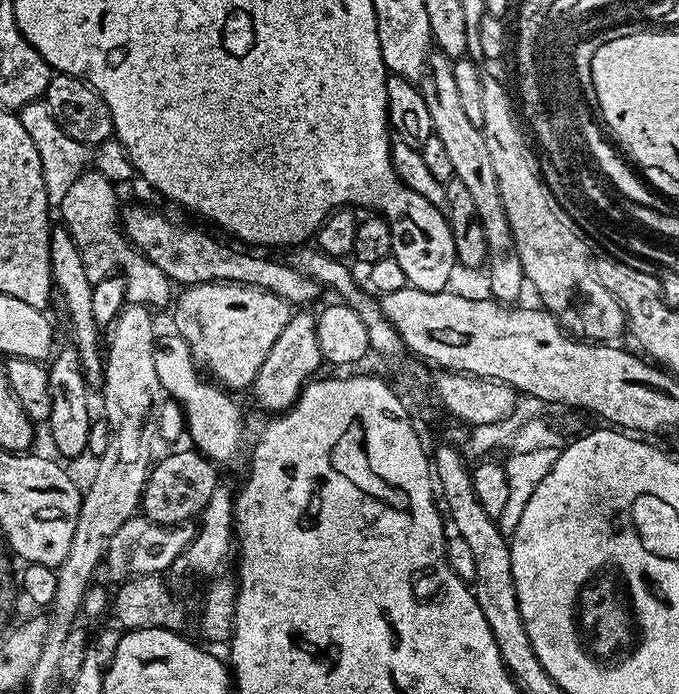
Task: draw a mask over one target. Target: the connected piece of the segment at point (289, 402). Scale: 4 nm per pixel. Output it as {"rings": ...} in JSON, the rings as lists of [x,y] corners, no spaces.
{"rings":[[[312,310],[293,311],[290,322],[278,334],[270,354],[266,354],[266,362],[262,362],[262,370],[258,370],[256,380],[252,384],[251,395],[256,395],[256,400],[265,408],[268,414],[283,414],[292,407],[304,391],[305,384],[317,375],[316,372],[322,365],[318,334],[316,333],[317,313]]]}

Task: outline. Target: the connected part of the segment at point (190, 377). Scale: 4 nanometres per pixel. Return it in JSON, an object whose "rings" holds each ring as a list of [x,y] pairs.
{"rings":[[[169,335],[168,341],[163,341],[162,347],[156,353],[156,369],[160,379],[161,389],[177,404],[181,405],[186,417],[186,432],[197,449],[209,460],[223,466],[236,452],[240,444],[240,435],[244,432],[244,420],[240,417],[240,408],[231,400],[229,393],[215,383],[204,384],[196,378],[195,368],[198,368],[194,357],[181,336]]]}

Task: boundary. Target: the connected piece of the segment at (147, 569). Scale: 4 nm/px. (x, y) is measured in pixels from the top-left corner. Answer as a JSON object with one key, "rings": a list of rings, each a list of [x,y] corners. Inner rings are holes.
{"rings":[[[143,514],[131,516],[114,534],[104,551],[104,559],[98,569],[103,583],[108,586],[119,586],[125,580],[134,580],[138,576],[154,576],[164,574],[171,569],[176,561],[190,546],[196,537],[196,528],[191,523],[187,524],[156,524]]]}

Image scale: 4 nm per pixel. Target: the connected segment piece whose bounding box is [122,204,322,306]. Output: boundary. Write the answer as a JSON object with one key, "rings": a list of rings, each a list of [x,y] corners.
{"rings":[[[132,204],[122,212],[122,229],[129,243],[168,276],[173,285],[191,286],[194,284],[249,284],[267,292],[278,294],[286,303],[293,306],[312,306],[319,298],[322,286],[312,277],[299,271],[291,263],[271,260],[271,255],[251,256],[243,247],[231,248],[220,240],[215,240],[206,232],[194,228],[179,228],[172,220],[167,220],[152,208]]]}

